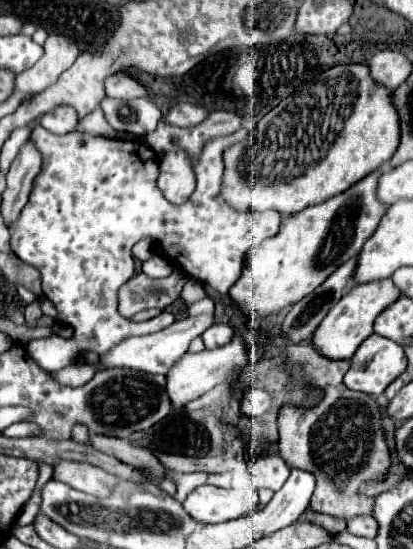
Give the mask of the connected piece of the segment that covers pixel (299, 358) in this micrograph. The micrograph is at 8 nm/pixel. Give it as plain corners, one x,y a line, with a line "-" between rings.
308,343
286,345
284,353
292,365
292,373
298,379
308,377
316,387
322,387
324,397
310,409
292,405
280,409
280,457
288,467
306,469
316,477
316,489
310,501
312,511
344,519
372,515
374,501
362,497
358,485
370,481
370,477
386,477
390,473
390,449
384,437
382,407
374,397
346,389
342,377
350,365
348,361
328,359

